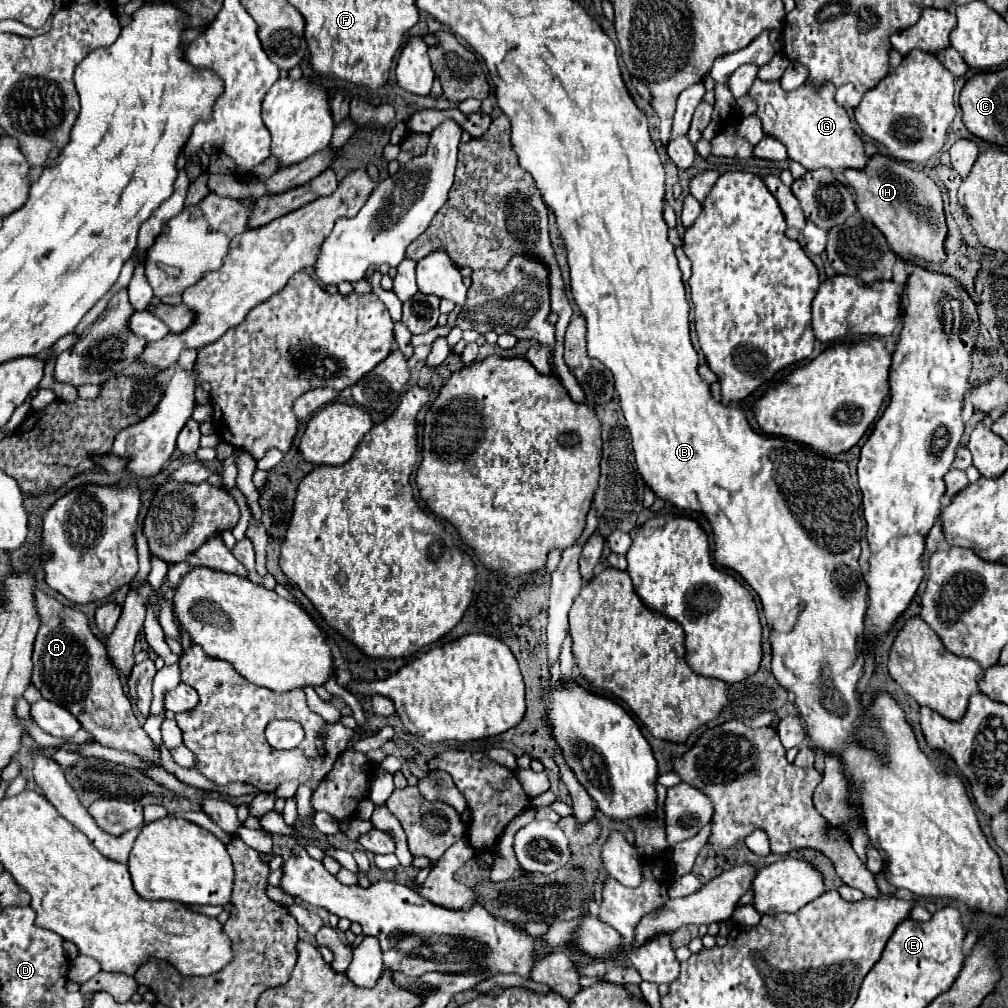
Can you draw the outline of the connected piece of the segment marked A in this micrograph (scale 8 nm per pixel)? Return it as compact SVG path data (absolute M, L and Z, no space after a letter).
M36 591L36 609L42 625L34 643L32 685L44 699L56 701L68 709L100 745L135 753L161 766L160 751L154 748L148 733L132 713L132 705L122 691L118 671L114 671L104 643L92 635L84 613L62 605L42 591Z

